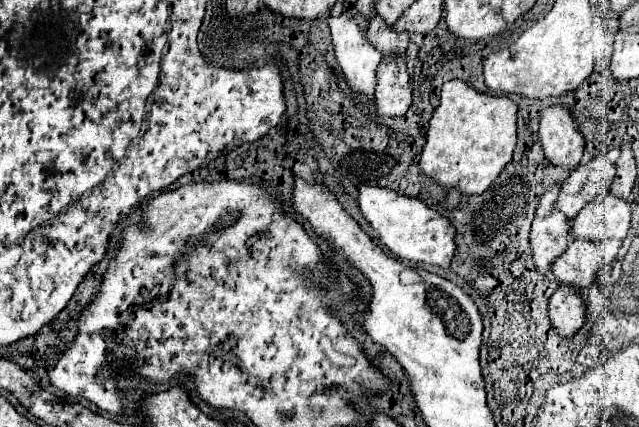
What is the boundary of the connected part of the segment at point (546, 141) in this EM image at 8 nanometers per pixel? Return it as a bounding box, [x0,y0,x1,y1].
[540,106,584,168]

